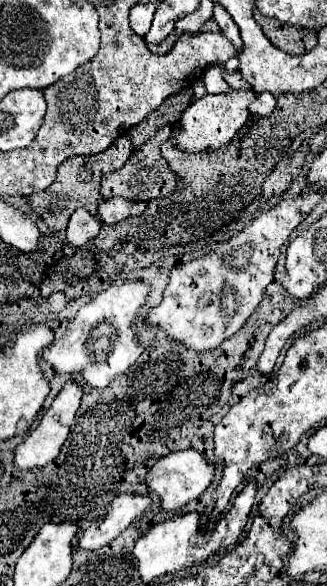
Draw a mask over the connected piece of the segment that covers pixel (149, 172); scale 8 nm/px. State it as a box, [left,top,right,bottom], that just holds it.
[101,126,179,202]

